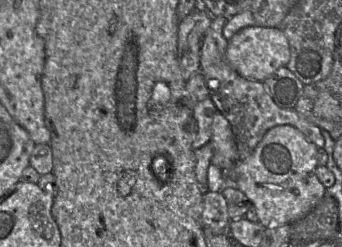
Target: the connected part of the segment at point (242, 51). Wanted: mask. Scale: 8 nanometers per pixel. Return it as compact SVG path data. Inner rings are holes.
M254 25L243 28L228 42L226 50L228 64L242 77L263 82L290 60L290 46L284 32L278 27Z

